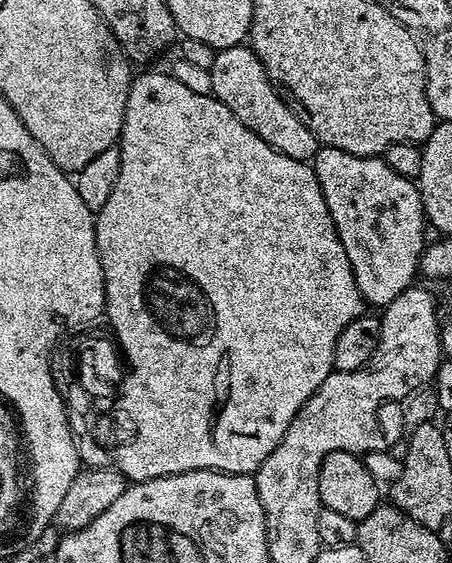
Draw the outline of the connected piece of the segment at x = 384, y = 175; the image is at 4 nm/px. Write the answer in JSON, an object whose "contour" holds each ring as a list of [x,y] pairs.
{"contour":[[[321,146],[317,150],[314,166],[318,177],[318,185],[322,185],[322,197],[326,197],[326,209],[330,209],[330,217],[334,221],[336,232],[342,241],[342,249],[346,249],[346,257],[350,257],[350,269],[354,269],[354,281],[356,282],[357,292],[362,296],[363,302],[365,299],[366,302],[373,303],[377,309],[388,307],[390,301],[394,301],[394,297],[398,297],[407,287],[413,286],[415,279],[412,278],[417,278],[420,257],[424,254],[426,246],[424,227],[426,228],[426,220],[419,186],[413,180],[394,173],[394,169],[390,169],[390,165],[386,165],[383,158],[370,155],[351,155],[342,149],[334,149],[333,147]]]}

